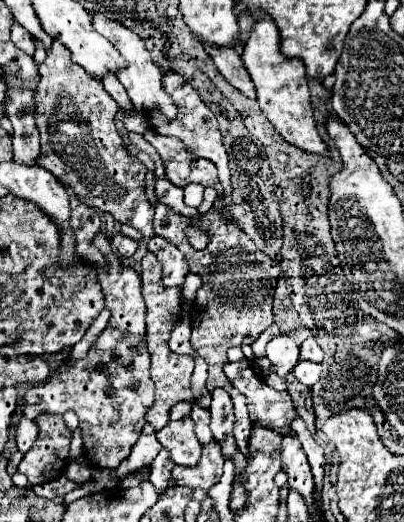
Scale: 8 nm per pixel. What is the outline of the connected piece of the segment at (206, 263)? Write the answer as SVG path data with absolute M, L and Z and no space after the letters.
M147 195L151 203L157 207L157 229L155 233L175 247L181 249L185 259L189 259L189 267L193 273L201 277L201 287L197 291L195 303L193 303L193 333L191 333L191 347L195 353L199 353L207 365L209 365L209 377L207 377L207 391L215 391L217 387L225 389L235 405L235 439L239 449L249 457L249 435L253 429L253 423L247 415L247 403L245 397L225 379L221 367L227 363L227 349L229 347L241 347L245 343L253 343L269 325L273 325L273 293L277 287L277 279L281 273L281 265L261 253L255 243L239 229L237 223L227 221L219 211L211 209L209 213L201 215L201 225L211 233L211 243L205 251L191 249L185 227L197 225L193 219L183 217L157 201L157 195Z

